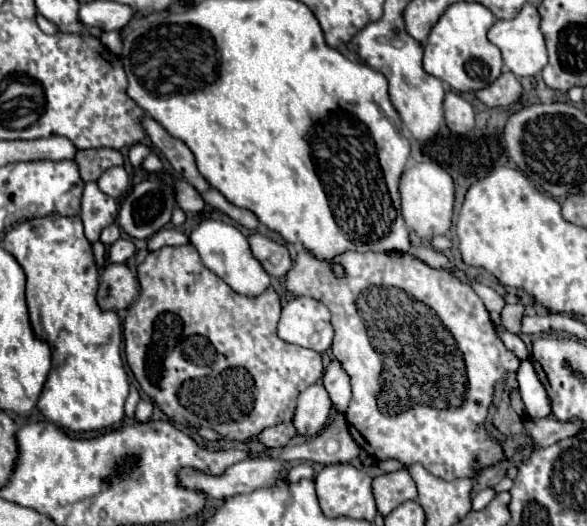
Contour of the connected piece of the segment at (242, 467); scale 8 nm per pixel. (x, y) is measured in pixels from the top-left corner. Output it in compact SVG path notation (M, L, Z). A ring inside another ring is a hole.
M244 459L232 465L222 477L210 477L194 469L180 471L180 483L188 489L198 489L214 499L228 499L240 493L252 493L260 487L272 487L284 471L278 459Z

